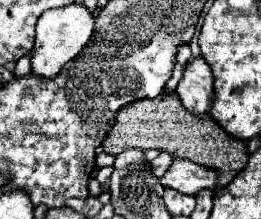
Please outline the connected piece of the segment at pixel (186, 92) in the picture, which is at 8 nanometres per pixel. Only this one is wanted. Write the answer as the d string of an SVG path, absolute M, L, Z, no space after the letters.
M194 58L186 68L184 68L184 78L180 80L176 94L180 98L180 102L184 104L184 108L196 116L206 116L212 108L214 102L214 76L210 66L202 60L202 58Z

